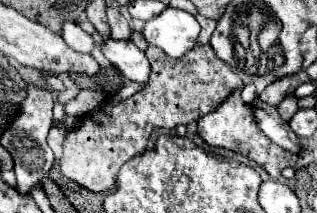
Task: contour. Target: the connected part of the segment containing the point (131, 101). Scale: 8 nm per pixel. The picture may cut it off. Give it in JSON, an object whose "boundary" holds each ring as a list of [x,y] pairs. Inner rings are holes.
{"boundary":[[[198,43],[180,59],[172,59],[158,47],[150,45],[146,49],[146,57],[150,57],[148,61],[152,63],[152,73],[150,83],[144,91],[118,103],[104,99],[104,103],[100,103],[96,111],[80,119],[80,125],[76,129],[66,133],[62,145],[64,153],[60,159],[62,175],[92,193],[104,193],[115,186],[116,173],[120,171],[120,167],[128,159],[144,153],[152,129],[174,129],[178,125],[198,121],[208,111],[214,111],[234,89],[244,87],[244,83],[240,83],[240,77],[214,55],[212,45]],[[172,61],[176,61],[176,79],[172,77]]]}

